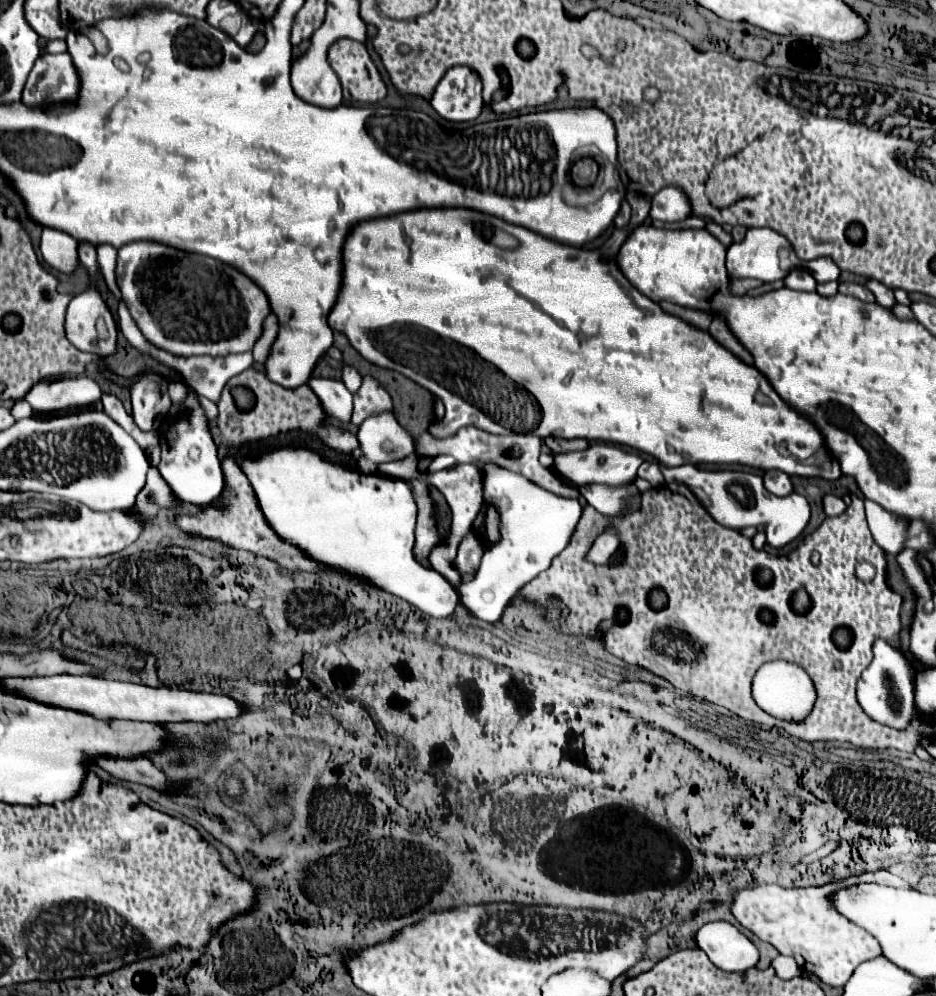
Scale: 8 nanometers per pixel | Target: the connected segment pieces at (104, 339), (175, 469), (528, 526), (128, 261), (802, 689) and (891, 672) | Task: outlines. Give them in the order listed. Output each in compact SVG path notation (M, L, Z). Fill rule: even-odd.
M95 288L69 302L65 332L69 342L83 352L95 352L101 356L115 352L117 324Z
M187 386L187 398L181 404L173 404L171 412L181 414L181 408L185 416L179 416L175 424L171 424L171 430L161 436L161 462L157 468L167 484L171 484L171 490L183 502L207 506L223 492L223 470L217 456L217 446L211 436L211 426L207 422L205 410L191 386Z
M479 462L475 468L483 478L485 504L499 512L501 540L485 550L475 578L471 582L463 582L457 590L463 606L471 610L471 614L485 622L497 622L515 594L539 572L547 570L551 560L569 544L569 538L581 518L581 504L577 500L545 492L525 476L509 472L493 462Z
M139 240L119 248L117 256L117 284L121 288L123 300L131 310L139 330L155 346L175 352L179 356L209 354L227 356L235 352L251 350L263 330L263 320L269 314L269 302L265 292L245 274L233 266L217 266L211 258L201 258L197 254L179 256L181 250L161 244Z
M773 660L763 664L755 674L753 696L755 702L771 716L785 718L785 720L803 720L803 716L807 716L807 712L811 712L815 704L815 686L801 666L783 660Z
M877 640L873 646L873 662L871 666L861 674L857 682L857 700L863 706L863 710L877 722L887 724L891 728L903 728L907 720L911 720L913 712L913 686L911 680L915 676L913 664L897 650L893 650L885 640Z

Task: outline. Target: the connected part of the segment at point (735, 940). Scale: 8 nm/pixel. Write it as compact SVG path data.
M725 920L709 922L697 932L697 946L711 962L727 972L745 972L759 960L755 944Z

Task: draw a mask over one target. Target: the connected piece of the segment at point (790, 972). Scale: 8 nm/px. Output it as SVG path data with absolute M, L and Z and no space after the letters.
M777 956L771 966L777 970L777 976L783 978L783 980L789 980L789 978L795 978L801 974L801 968L797 966L797 962L793 958L787 958L787 956Z

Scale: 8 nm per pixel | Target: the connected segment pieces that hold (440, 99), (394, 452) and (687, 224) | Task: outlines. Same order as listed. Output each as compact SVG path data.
M453 66L437 84L431 106L445 120L469 122L483 110L481 90L483 84L477 72L473 72L469 66Z
M379 412L359 426L357 432L361 456L357 466L361 472L377 472L379 464L389 460L401 460L413 454L413 440L405 428L395 420L393 412Z
M689 216L689 218L681 220L681 222L671 224L669 228L673 228L673 230L679 230L679 228L705 228L705 220L697 218L697 216Z

